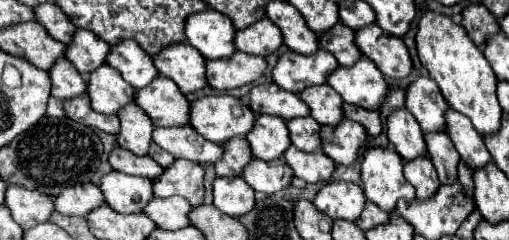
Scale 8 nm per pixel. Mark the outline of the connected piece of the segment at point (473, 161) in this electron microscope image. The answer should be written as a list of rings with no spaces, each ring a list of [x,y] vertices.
[[[450,109],[446,115],[446,123],[448,123],[448,135],[454,141],[462,161],[470,167],[470,169],[478,169],[478,167],[486,167],[490,163],[490,153],[486,149],[484,137],[476,133],[476,129],[472,127],[472,121],[464,115],[460,115],[458,111]]]

